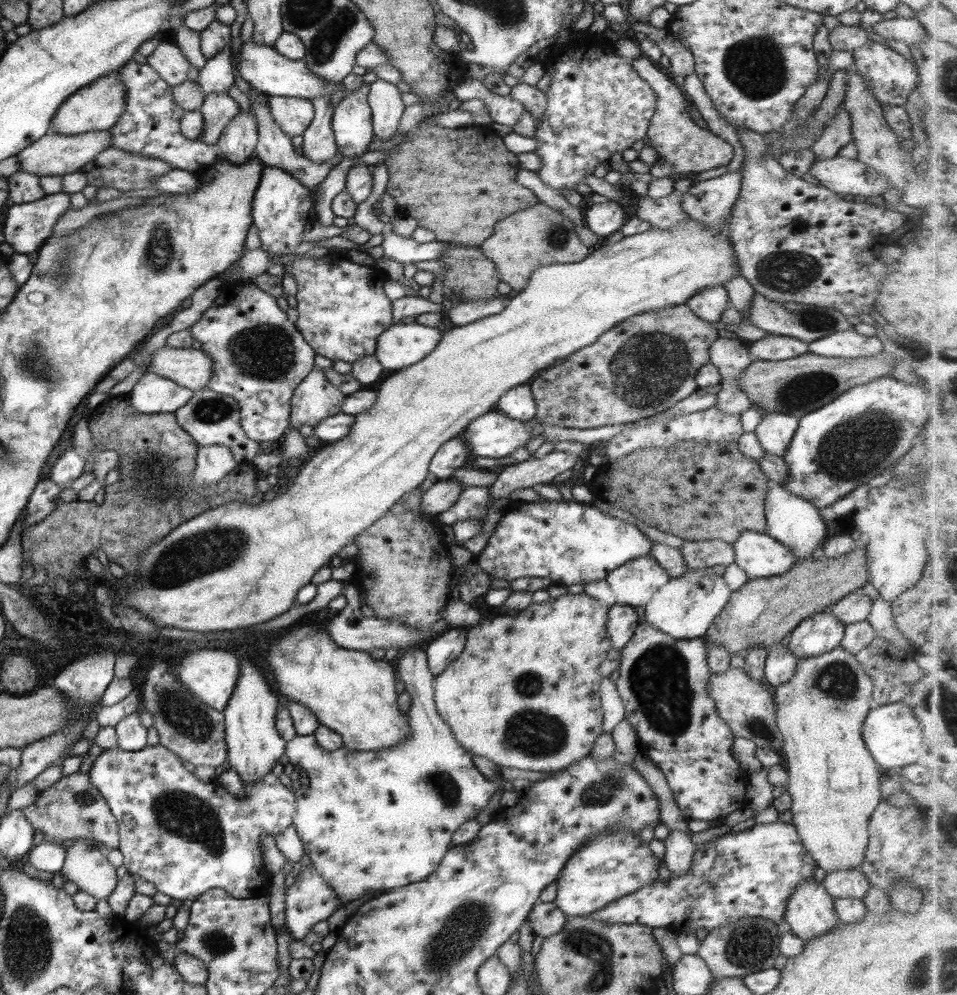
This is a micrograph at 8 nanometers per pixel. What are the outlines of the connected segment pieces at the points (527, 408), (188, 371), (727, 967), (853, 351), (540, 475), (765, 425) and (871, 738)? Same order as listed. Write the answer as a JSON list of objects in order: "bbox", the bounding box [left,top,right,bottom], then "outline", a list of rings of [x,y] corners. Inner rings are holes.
[{"bbox":[494,383,536,422],"outline":[[[528,383],[512,387],[506,391],[496,401],[494,408],[511,420],[525,422],[534,418],[536,407]]]},{"bbox":[146,344,212,391],"outline":[[[166,344],[152,355],[146,371],[164,376],[189,391],[201,391],[212,375],[212,358],[201,349],[169,348]]]},{"bbox":[696,916,780,979],"outline":[[[742,916],[731,924],[708,930],[708,933],[698,944],[696,955],[709,967],[715,979],[743,978],[746,974],[759,972],[773,966],[778,951],[780,937],[773,921],[761,917]]]},{"bbox":[808,329,881,359],"outline":[[[849,329],[808,343],[808,352],[822,357],[852,359],[881,352],[881,343],[875,336],[861,336]]]},{"bbox":[488,451,579,508],"outline":[[[551,451],[542,457],[529,456],[525,461],[501,467],[493,484],[489,486],[488,508],[493,500],[508,498],[513,490],[529,488],[533,484],[549,483],[554,476],[573,468],[579,455],[566,451]]]},{"bbox":[753,411,797,458],"outline":[[[777,411],[763,412],[753,433],[765,453],[782,458],[797,425],[796,416]]]},{"bbox":[861,701,922,771],"outline":[[[902,701],[887,703],[869,709],[861,725],[861,739],[880,771],[917,763],[922,751],[921,729],[910,708]]]}]

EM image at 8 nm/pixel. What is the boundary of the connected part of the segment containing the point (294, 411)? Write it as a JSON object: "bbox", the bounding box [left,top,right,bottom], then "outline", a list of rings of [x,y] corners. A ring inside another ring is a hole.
{"bbox":[288,367,344,428],"outline":[[[313,367],[293,390],[289,400],[288,423],[291,428],[307,424],[314,427],[324,418],[341,413],[344,395]]]}

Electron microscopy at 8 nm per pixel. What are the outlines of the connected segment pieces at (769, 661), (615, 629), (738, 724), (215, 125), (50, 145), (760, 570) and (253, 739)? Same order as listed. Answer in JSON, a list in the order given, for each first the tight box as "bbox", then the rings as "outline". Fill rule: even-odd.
[{"bbox":[764,644,796,687],"outline":[[[777,644],[768,648],[764,658],[764,682],[769,682],[775,687],[785,684],[793,674],[796,659],[787,647]]]},{"bbox":[606,604,641,650],"outline":[[[617,604],[608,607],[606,631],[610,640],[610,648],[613,650],[623,648],[640,621],[641,618],[637,617],[633,607]]]},{"bbox":[706,667,782,754],"outline":[[[729,667],[721,674],[710,674],[706,689],[714,700],[718,715],[730,728],[733,737],[750,741],[756,749],[773,750],[777,754],[782,754],[781,736],[777,732],[774,715],[776,706],[763,683],[751,680],[742,668]]]},{"bbox":[199,93,240,145],"outline":[[[207,93],[199,112],[203,119],[202,143],[213,145],[223,127],[236,115],[240,108],[227,93]]]},{"bbox":[16,130,111,177],"outline":[[[108,130],[87,131],[76,135],[48,133],[16,154],[20,161],[18,171],[39,176],[62,177],[78,171],[84,164],[87,164],[87,161],[107,147],[111,147],[111,133]]]},{"bbox":[733,530,797,579],"outline":[[[744,530],[738,534],[733,547],[735,563],[749,579],[779,576],[797,560],[784,545],[766,533]]]},{"bbox":[222,654,286,784],"outline":[[[247,654],[239,658],[239,661],[237,680],[222,712],[226,759],[243,784],[255,784],[257,780],[261,780],[261,776],[271,772],[273,766],[283,756],[286,743],[279,737],[274,725],[277,712],[275,692],[267,684],[261,668],[255,662],[251,662]]]}]

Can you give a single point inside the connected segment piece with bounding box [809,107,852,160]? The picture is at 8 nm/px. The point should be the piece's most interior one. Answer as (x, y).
(836, 133)

